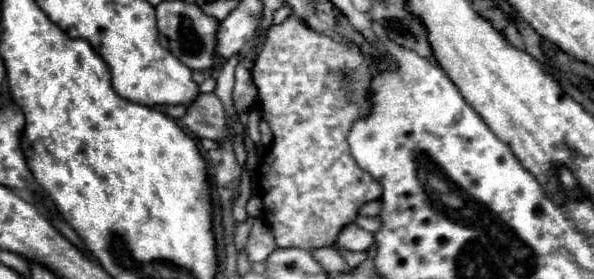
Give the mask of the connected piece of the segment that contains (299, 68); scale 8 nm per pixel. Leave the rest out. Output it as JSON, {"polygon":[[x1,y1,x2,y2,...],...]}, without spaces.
{"polygon":[[287,16,281,24,273,24,269,28,267,40,263,44,263,50,261,50,259,58,257,58,255,68,253,68,251,74,253,74,253,82,255,82,257,90,259,90,257,102,261,106,263,120,271,126,271,132,273,132,273,144,269,146,269,150,265,152,265,156,261,160,261,166,257,168,257,184,259,184,259,192,261,192,263,204,265,204,265,222,271,226,279,248,315,250,315,248,333,246,335,240,337,240,337,236,339,236,339,232,341,232,341,228,347,226,347,224,351,224,351,222,355,222,359,208,365,202,379,200,381,194,383,194,383,186,369,172,365,172,363,168,357,166,357,162,353,160,353,156,349,152,349,144,347,144,347,134,349,134,353,122,371,114,371,80,373,80,373,74,375,74,373,68,371,68,371,62,357,48,351,48,349,44,343,44,339,40,333,40,329,36,323,36,323,34,315,32,313,28,307,26,305,20,301,20,297,16]]}

